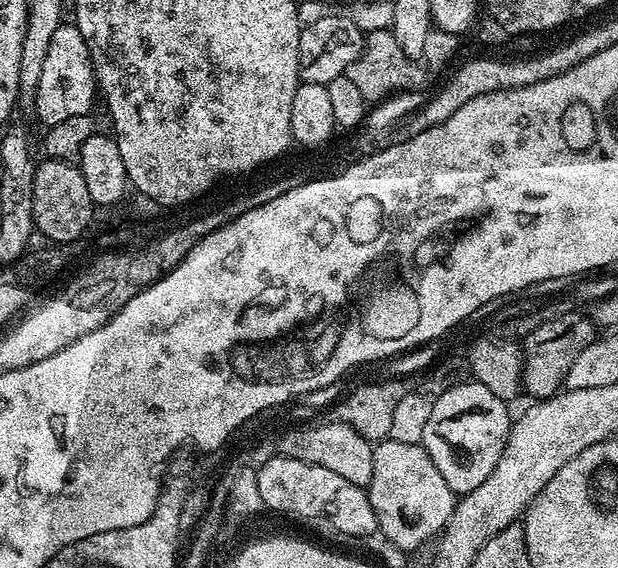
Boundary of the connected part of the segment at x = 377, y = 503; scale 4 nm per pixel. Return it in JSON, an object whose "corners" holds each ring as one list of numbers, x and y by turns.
{"corners":[[383,440,374,445,372,455,372,479,368,486,372,511,378,520,377,530,391,540,396,547,405,551,418,549,425,541,433,542,450,522,454,514,456,495,444,483,444,475,436,471,436,463,428,455,428,451,421,444,400,443,392,440]]}

